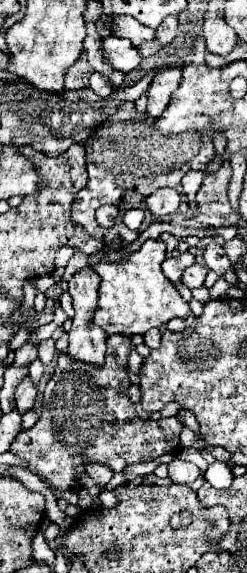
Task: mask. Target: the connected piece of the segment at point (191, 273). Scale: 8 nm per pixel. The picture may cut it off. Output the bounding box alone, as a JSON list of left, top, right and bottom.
[183,263,207,289]

